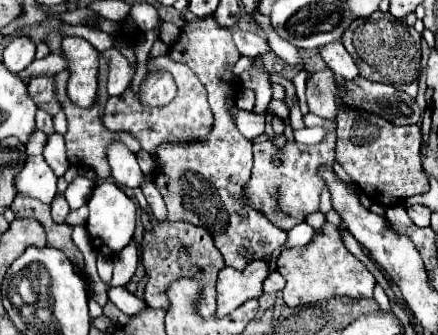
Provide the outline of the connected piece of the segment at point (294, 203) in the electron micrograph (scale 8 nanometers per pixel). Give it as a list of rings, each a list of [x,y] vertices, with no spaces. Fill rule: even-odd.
[[[327,133],[327,139],[319,145],[301,145],[287,143],[285,149],[277,149],[271,141],[261,141],[253,145],[253,175],[243,189],[249,205],[263,211],[277,227],[291,229],[297,223],[305,221],[307,213],[319,209],[319,193],[325,187],[323,179],[317,175],[319,165],[333,165],[335,159],[335,133]],[[275,161],[281,161],[279,165]]]

